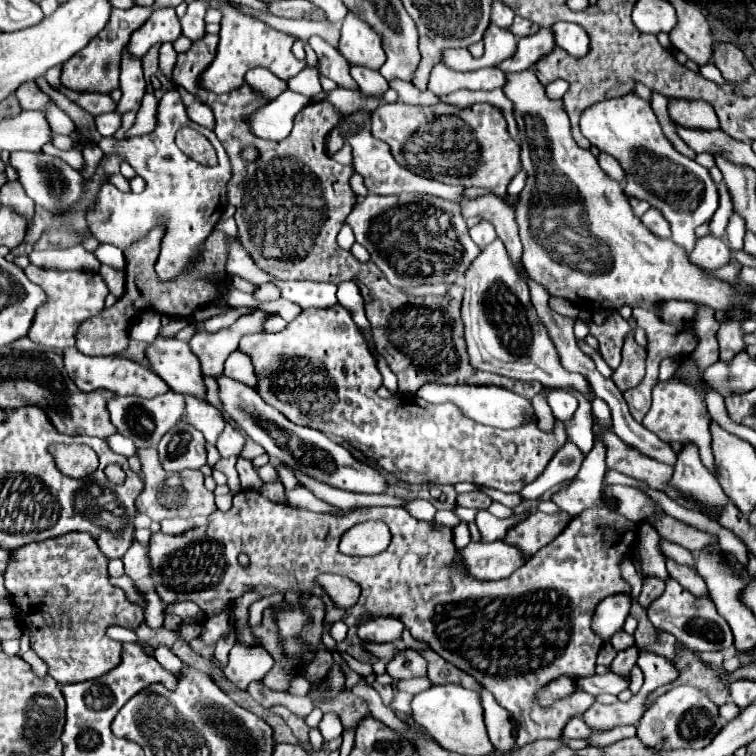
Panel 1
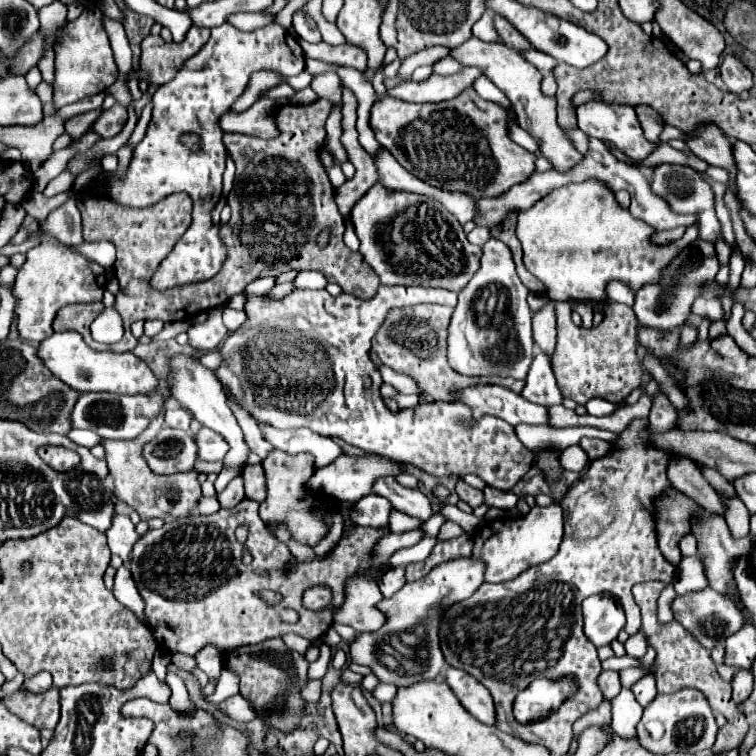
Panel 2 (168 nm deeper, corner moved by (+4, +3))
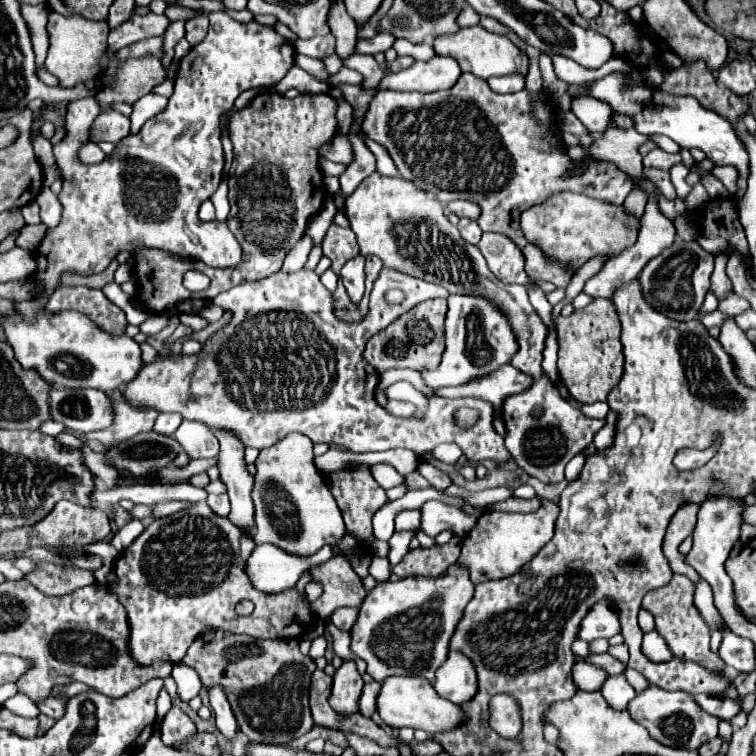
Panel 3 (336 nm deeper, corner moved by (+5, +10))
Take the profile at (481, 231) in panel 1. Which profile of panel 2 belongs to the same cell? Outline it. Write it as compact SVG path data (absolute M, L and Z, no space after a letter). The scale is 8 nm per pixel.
M475 227L471 233L467 233L467 239L469 243L473 245L485 245L485 241L489 239L489 229L483 229L483 227Z

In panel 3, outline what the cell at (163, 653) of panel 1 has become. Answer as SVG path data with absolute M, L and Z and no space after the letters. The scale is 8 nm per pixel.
M172 706L166 718L162 720L162 742L166 746L174 746L176 742L182 742L192 734L196 734L192 718L186 712L182 712L178 706Z

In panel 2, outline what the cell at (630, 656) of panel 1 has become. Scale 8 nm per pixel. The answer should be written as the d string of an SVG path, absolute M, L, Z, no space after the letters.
M601 671L601 677L597 677L597 685L603 693L603 699L611 701L621 691L619 673L617 671Z

